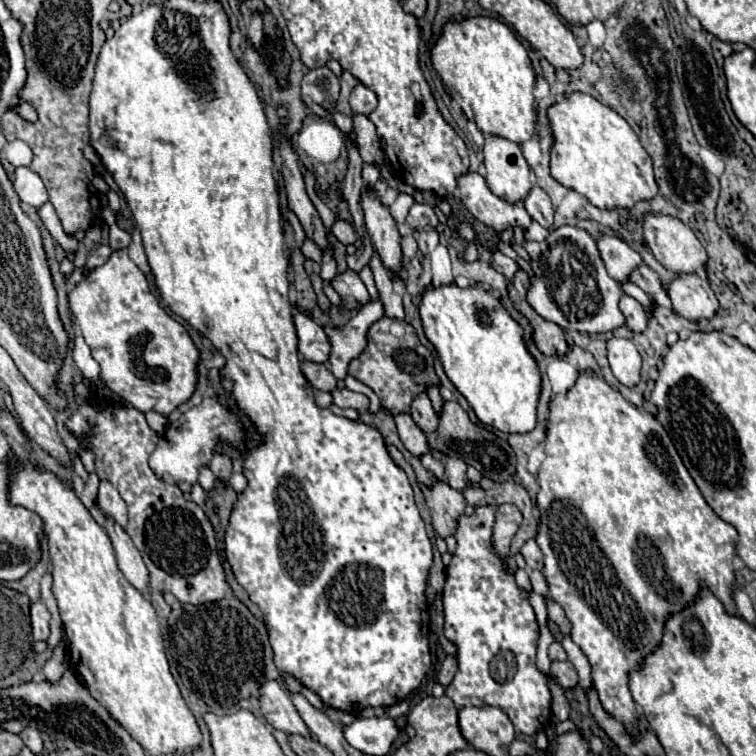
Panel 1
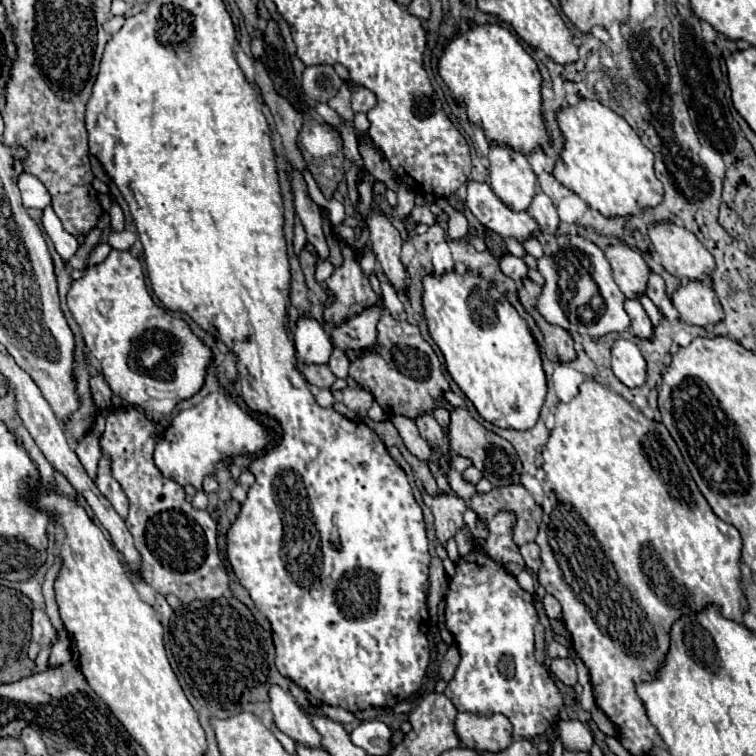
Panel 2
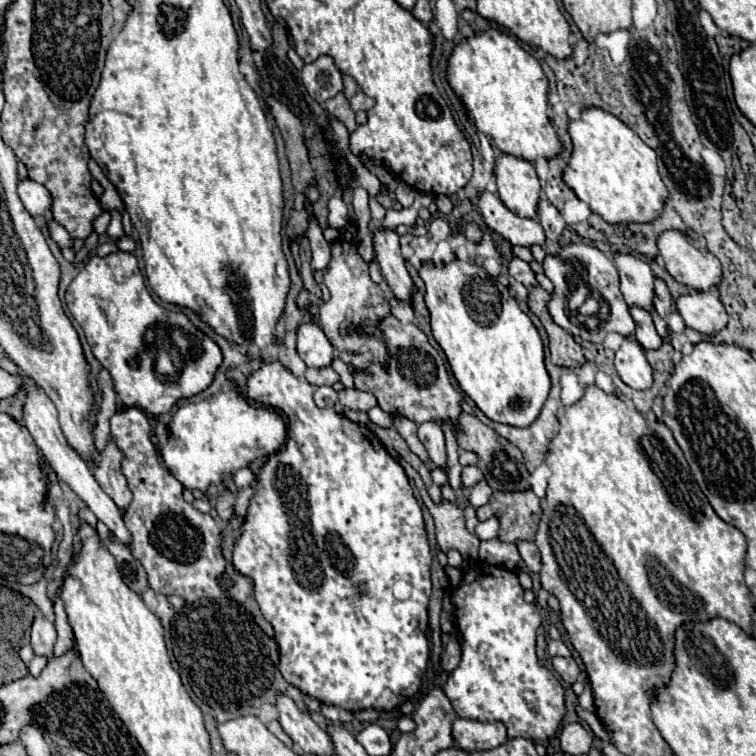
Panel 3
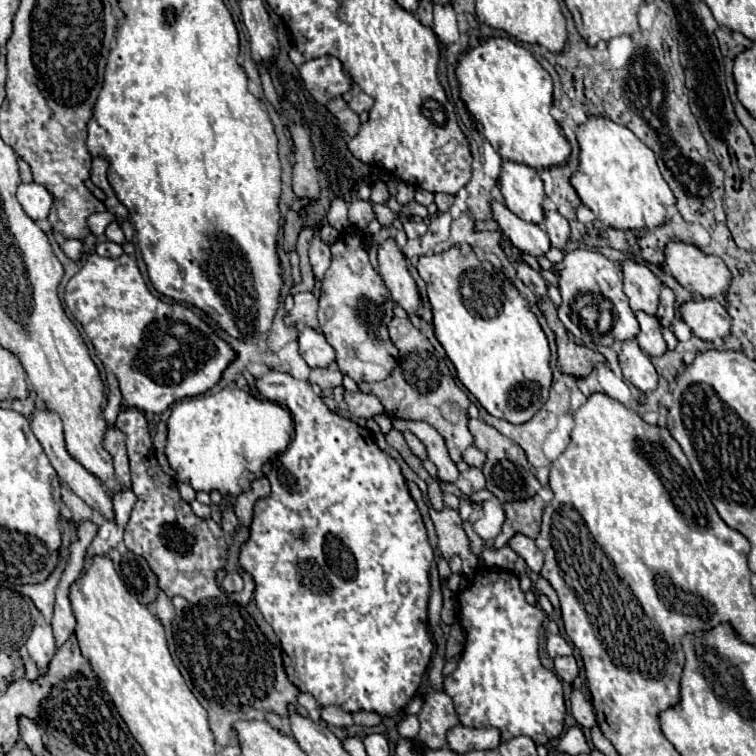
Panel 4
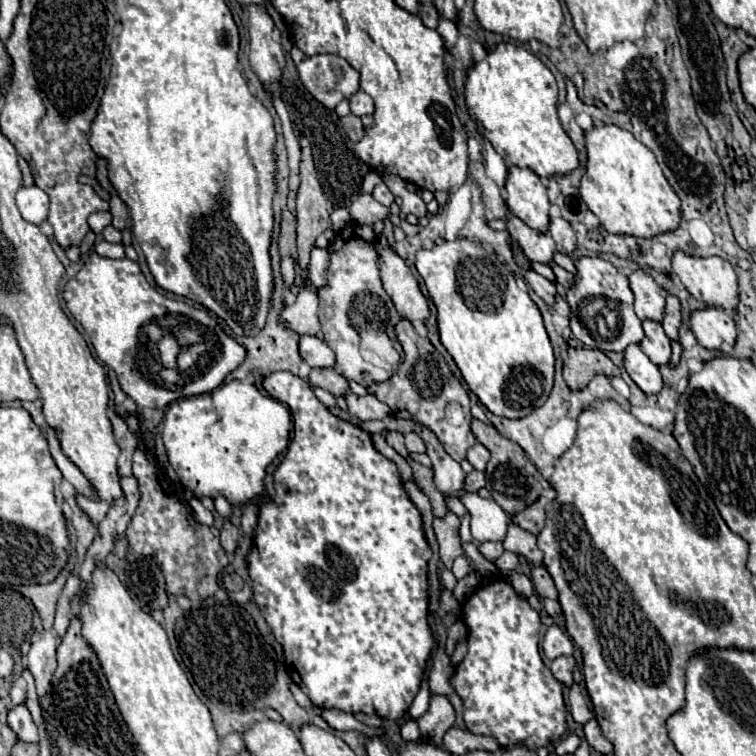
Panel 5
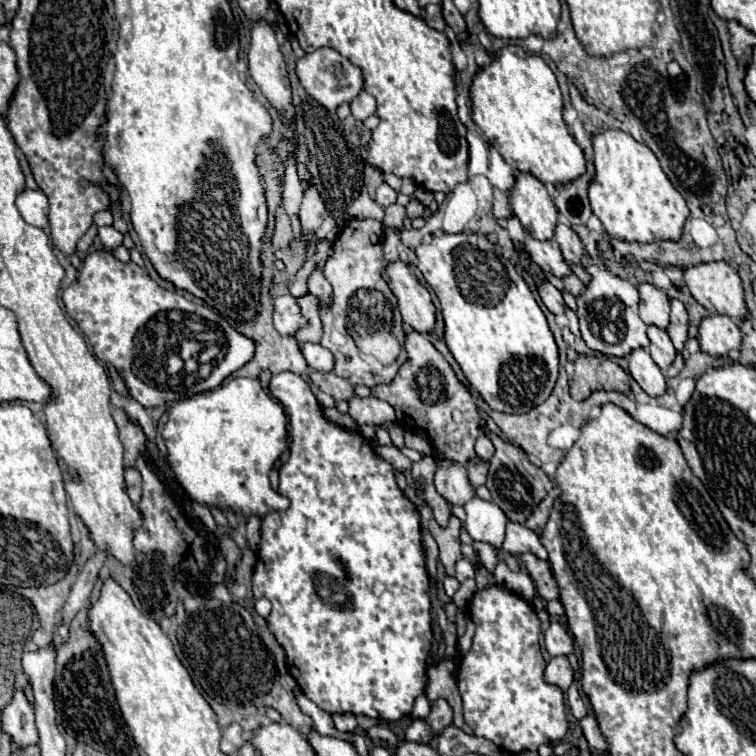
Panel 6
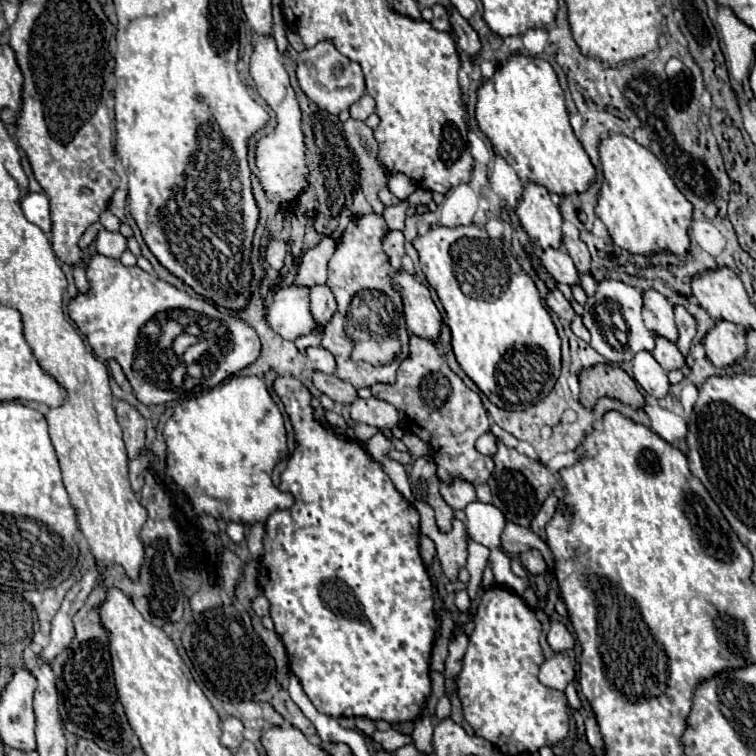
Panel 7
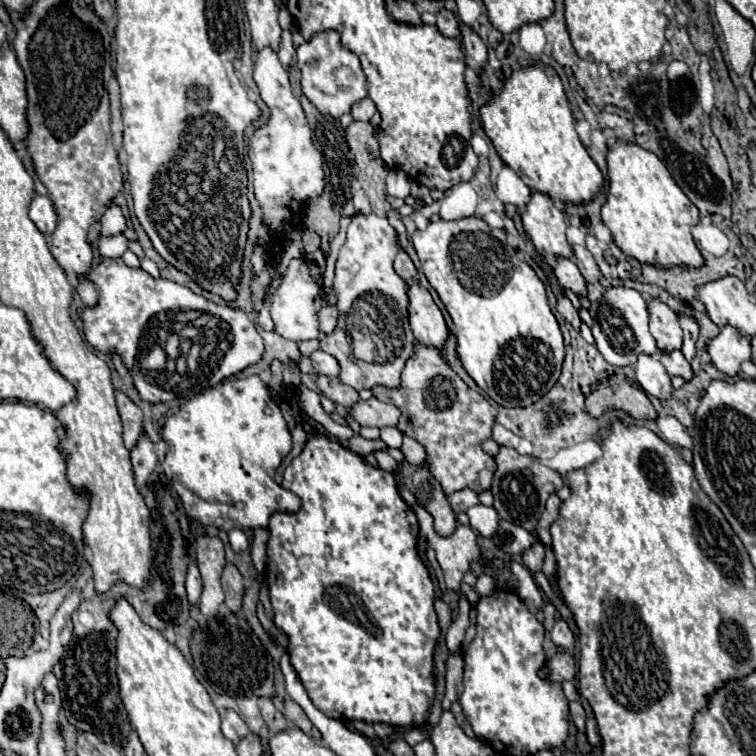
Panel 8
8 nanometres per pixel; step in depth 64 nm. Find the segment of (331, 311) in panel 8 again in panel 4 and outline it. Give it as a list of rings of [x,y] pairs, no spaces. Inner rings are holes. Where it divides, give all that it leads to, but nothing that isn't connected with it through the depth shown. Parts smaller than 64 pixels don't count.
[[[316,234],[310,242],[310,266],[312,266],[312,272],[316,278],[322,280],[324,272],[328,270],[330,266],[330,260],[332,260],[332,254],[330,254],[330,246],[326,242],[322,242],[320,234]]]

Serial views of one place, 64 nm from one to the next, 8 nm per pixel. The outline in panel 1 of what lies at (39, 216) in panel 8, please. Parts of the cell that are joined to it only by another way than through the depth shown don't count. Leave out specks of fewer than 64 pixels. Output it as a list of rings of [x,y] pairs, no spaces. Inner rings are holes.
[[[16,168],[12,184],[14,184],[18,198],[22,202],[26,202],[28,206],[40,208],[48,200],[48,192],[46,192],[42,178],[36,172],[32,172],[30,168]]]

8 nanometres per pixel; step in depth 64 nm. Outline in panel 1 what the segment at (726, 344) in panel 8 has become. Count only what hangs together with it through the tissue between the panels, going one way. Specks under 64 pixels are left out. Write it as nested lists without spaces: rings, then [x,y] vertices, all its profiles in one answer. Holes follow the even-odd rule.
[[[696,272],[692,274],[678,274],[670,286],[668,296],[672,300],[672,308],[688,318],[688,320],[702,320],[712,318],[718,310],[718,300],[708,284],[708,280],[700,278]]]

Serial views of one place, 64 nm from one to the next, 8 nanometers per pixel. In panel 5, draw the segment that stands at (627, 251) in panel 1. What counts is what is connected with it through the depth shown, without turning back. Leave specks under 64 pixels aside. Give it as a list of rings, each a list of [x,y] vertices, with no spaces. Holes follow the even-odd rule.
[[[632,270],[628,276],[630,290],[634,294],[634,312],[640,320],[648,318],[654,322],[662,320],[664,312],[664,296],[666,290],[658,286],[658,282],[644,270]]]

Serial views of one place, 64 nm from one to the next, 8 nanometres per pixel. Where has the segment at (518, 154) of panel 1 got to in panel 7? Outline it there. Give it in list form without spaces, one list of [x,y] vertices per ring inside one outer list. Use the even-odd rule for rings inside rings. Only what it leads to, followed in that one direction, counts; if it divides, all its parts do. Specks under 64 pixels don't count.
[[[524,182],[522,196],[516,206],[516,216],[520,218],[522,228],[528,232],[530,242],[538,250],[544,250],[548,246],[562,246],[562,216],[544,186],[536,182]]]

